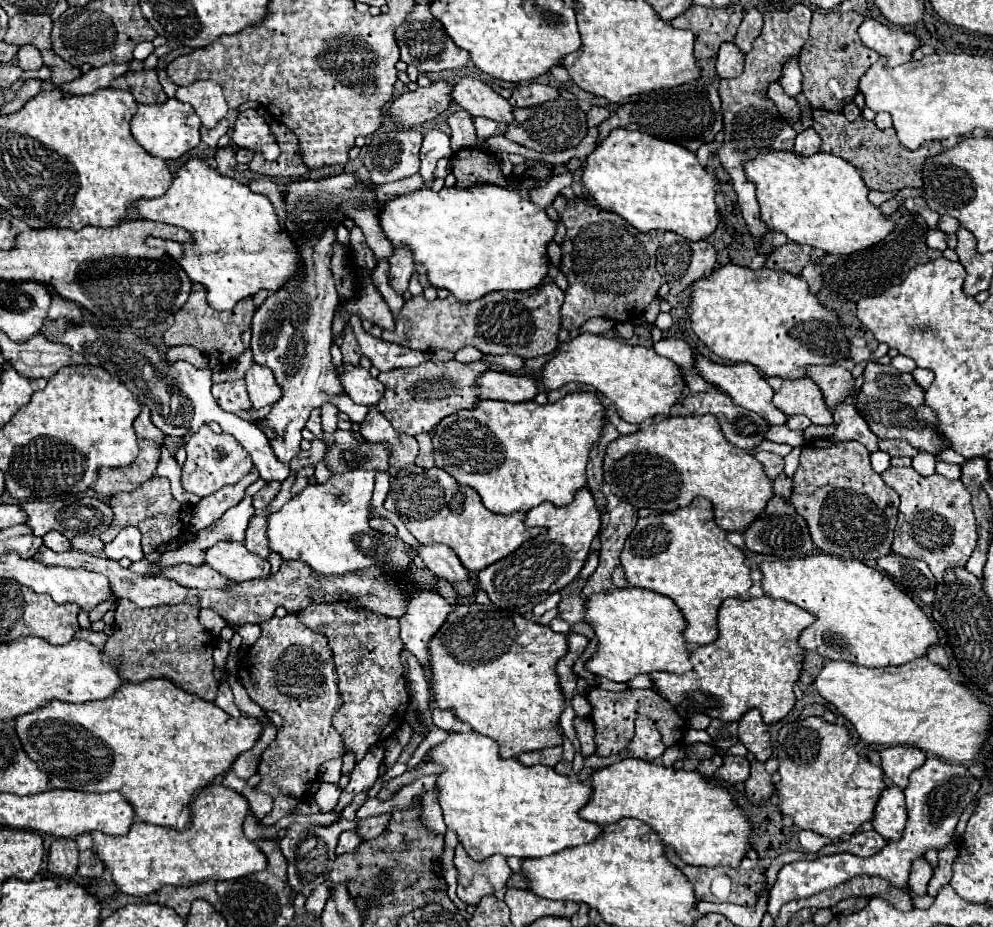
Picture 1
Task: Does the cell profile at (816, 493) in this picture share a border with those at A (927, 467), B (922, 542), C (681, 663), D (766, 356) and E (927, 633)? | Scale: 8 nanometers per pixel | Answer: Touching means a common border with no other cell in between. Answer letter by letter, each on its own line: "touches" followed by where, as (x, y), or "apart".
A: apart
B: touches (898, 508)
C: apart
D: apart
E: touches (843, 557)

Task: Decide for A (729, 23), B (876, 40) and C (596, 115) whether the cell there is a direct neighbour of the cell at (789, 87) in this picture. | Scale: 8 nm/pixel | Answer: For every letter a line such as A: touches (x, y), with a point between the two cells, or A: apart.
A: apart
B: apart
C: apart

